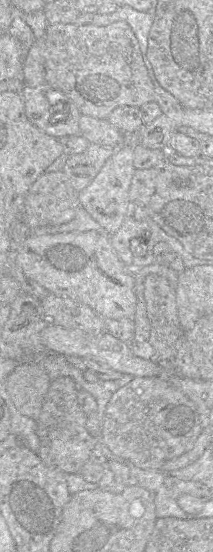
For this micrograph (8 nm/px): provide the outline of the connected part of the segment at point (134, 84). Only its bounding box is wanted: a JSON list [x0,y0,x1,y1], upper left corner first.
[44,22,154,119]

